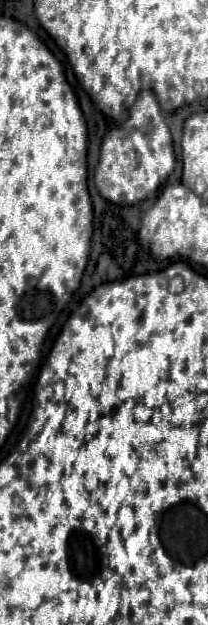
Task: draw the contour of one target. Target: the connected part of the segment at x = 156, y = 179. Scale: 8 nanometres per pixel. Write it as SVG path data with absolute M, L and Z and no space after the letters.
M143 90L133 104L127 122L109 130L103 138L99 164L95 168L95 186L105 200L129 206L155 196L173 170L175 152L170 129L155 94L151 90Z

